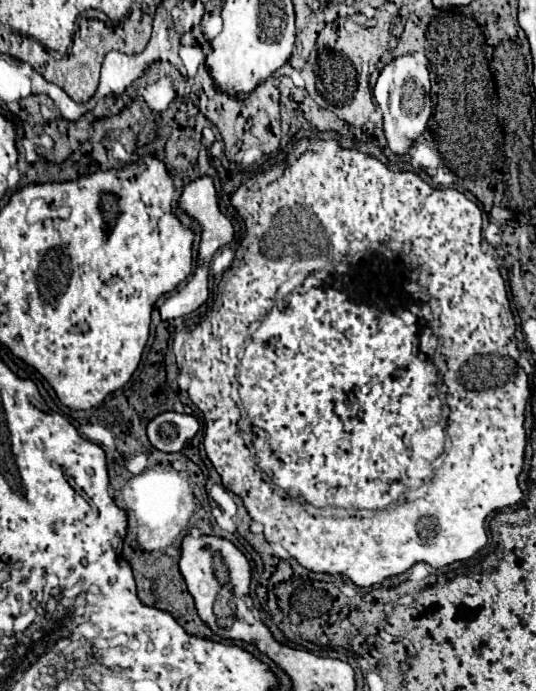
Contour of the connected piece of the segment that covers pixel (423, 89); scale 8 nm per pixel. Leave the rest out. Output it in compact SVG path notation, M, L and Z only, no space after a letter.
M413 55L397 57L381 71L375 83L375 99L383 111L383 133L387 145L395 155L407 155L413 141L417 141L425 133L427 121L431 117L429 89L429 71L425 65L417 63Z

